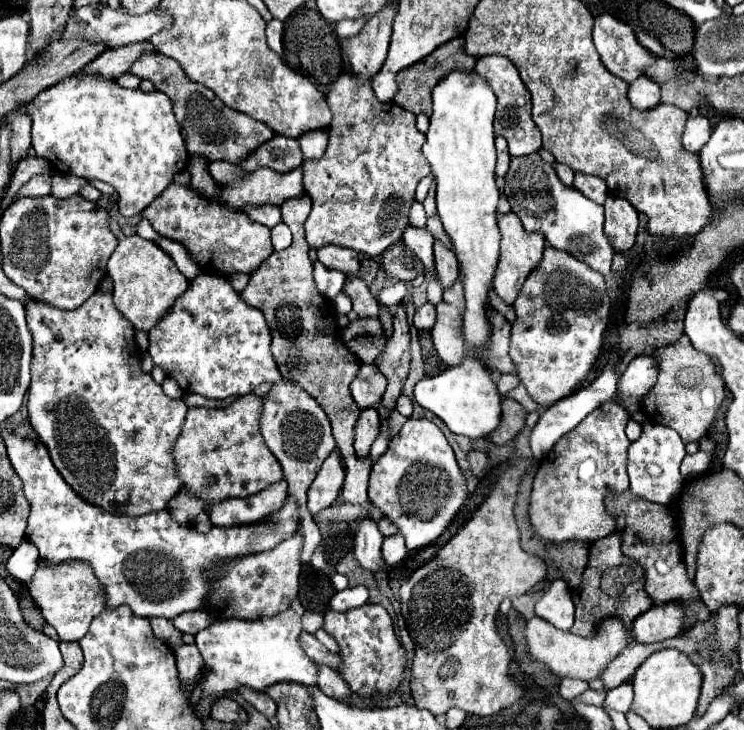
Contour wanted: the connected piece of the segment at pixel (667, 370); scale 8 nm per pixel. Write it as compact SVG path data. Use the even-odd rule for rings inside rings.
M682 334L676 344L654 350L652 356L658 366L658 380L642 402L648 420L674 428L684 444L698 442L708 432L716 410L724 400L724 382L716 374L714 362L696 350L686 334Z

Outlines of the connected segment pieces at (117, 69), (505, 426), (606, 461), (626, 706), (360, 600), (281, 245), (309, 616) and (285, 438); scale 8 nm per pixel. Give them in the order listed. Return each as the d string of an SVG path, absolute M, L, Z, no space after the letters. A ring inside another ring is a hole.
M138 42L138 44L128 44L120 48L108 48L100 54L100 58L92 60L88 64L88 72L98 72L104 78L118 78L120 74L128 72L132 68L132 62L136 62L144 54L152 54L156 48L150 42Z
M512 398L502 400L502 424L488 436L494 444L510 442L526 424L526 408Z
M606 402L594 410L572 434L564 434L552 448L536 476L530 496L530 522L536 534L552 544L586 542L592 544L614 532L614 516L606 510L604 498L628 490L626 452L630 440L624 434L630 414L616 402Z
M624 682L614 690L608 690L608 696L604 700L606 708L612 708L616 712L628 712L632 706L632 684Z
M356 586L356 588L346 588L342 592L338 592L332 600L330 600L330 608L344 612L344 610L352 610L352 608L360 608L368 602L368 590L364 586Z
M278 224L272 228L272 246L276 252L288 248L292 242L292 234L290 234L290 228L286 224Z
M306 612L302 616L302 628L310 634L314 634L318 628L322 628L322 614L318 612Z
M280 378L278 382L272 384L270 392L262 396L264 404L262 404L262 416L260 416L260 432L264 436L266 446L270 448L270 452L278 458L282 472L284 472L284 480L288 482L288 494L292 498L296 498L298 502L298 532L304 536L304 546L302 546L302 554L300 560L302 564L310 564L310 558L316 550L316 546L320 544L320 530L316 528L316 522L312 518L312 514L306 508L306 492L310 488L310 484L316 478L316 472L320 470L322 462L328 458L328 454L336 448L332 430L330 430L330 420L326 416L326 412L320 408L320 404L302 390L300 384L290 382Z

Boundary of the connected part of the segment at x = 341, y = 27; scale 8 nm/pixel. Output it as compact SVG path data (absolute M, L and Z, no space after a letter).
M358 18L358 20L344 20L336 24L336 35L338 38L350 38L356 36L358 30L362 30L366 18Z

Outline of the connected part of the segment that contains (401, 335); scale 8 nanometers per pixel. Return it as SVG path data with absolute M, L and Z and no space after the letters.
M402 302L394 314L394 334L386 342L386 352L376 358L380 372L388 378L388 388L382 396L378 406L380 416L388 416L394 408L396 398L402 392L410 370L410 334L408 334L408 320L406 320L406 302Z

